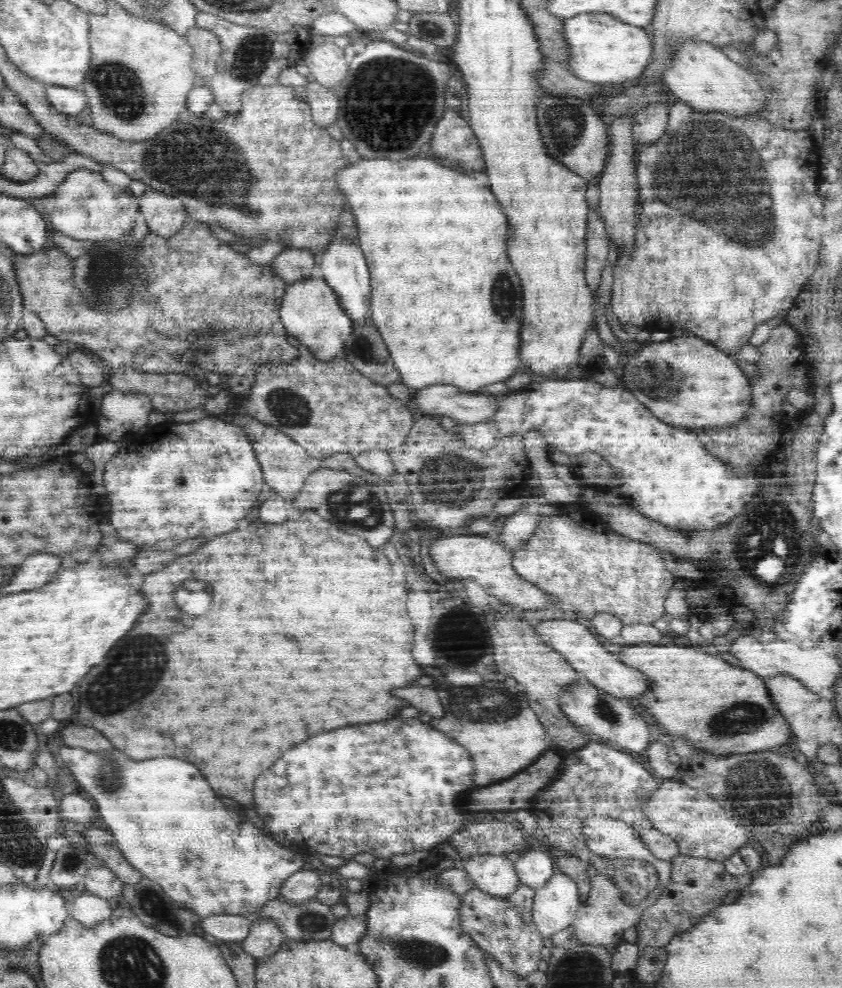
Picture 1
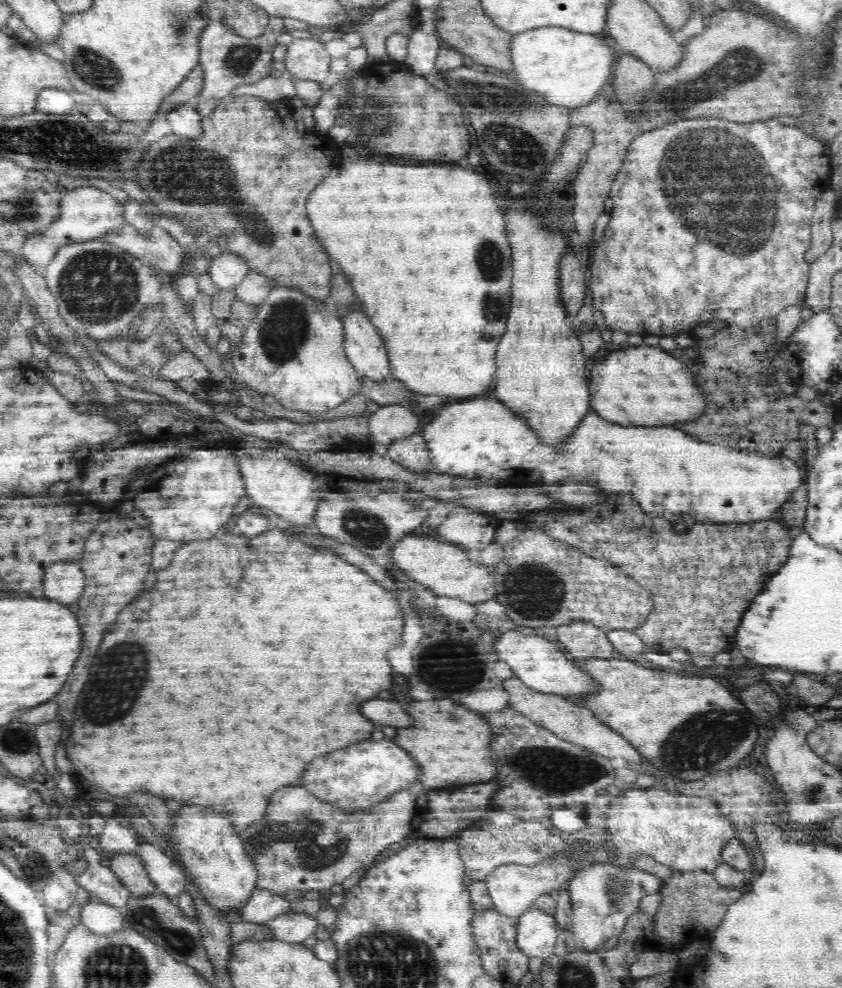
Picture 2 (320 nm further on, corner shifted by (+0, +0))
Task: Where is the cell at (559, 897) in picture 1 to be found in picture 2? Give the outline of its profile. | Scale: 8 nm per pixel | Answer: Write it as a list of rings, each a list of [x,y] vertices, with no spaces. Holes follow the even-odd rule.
[[[532,906],[518,917],[518,948],[532,958],[544,960],[553,954],[560,932],[552,914]]]

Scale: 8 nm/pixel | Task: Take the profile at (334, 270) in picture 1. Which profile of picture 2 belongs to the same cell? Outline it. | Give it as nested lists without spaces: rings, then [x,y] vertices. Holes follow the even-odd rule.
[[[362,312],[342,316],[344,346],[347,358],[361,376],[374,382],[382,382],[391,374],[390,363],[386,358],[384,342],[376,328]]]

